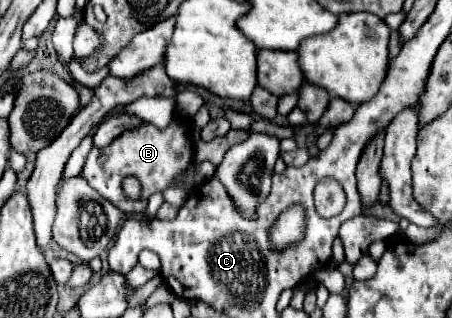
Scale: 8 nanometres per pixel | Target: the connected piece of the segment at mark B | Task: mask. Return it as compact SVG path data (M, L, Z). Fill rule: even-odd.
M176 119L166 129L156 129L154 125L142 123L138 129L124 131L118 139L114 139L108 147L94 147L88 153L88 159L84 163L84 169L80 173L82 179L88 181L92 189L96 189L104 199L108 199L118 209L130 213L130 211L146 211L148 197L156 191L164 191L172 185L174 177L188 169L192 163L192 139L190 139L190 125ZM100 157L106 157L104 163L100 163ZM126 175L134 175L142 183L142 195L138 201L130 201L122 193L122 179Z

